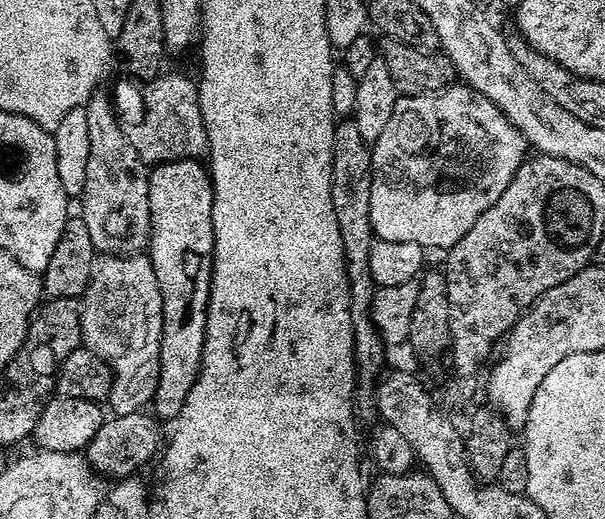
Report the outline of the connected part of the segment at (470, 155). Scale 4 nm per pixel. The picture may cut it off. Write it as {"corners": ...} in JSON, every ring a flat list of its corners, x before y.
{"corners":[[451,83,446,88,439,89,436,93,425,93,415,97,399,96,388,127,384,127,380,139,372,142,370,218,372,219,375,238,379,241,391,241,392,243,416,243,427,251,433,251,433,249,448,251,457,241,464,239,464,235,468,235,472,223,476,223,476,219,480,219,480,215,484,215,484,211,488,211,488,207,492,207,492,203,496,203,496,199,500,199,500,195,504,195,504,187,508,187,508,183,512,183,512,179,518,168,522,166,527,153,526,140,522,138,516,126,502,114,500,107,496,107,496,103,492,103,492,99,480,95,465,83]]}

